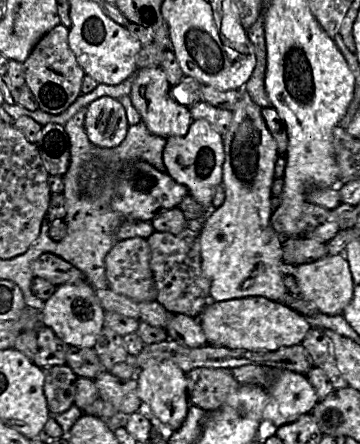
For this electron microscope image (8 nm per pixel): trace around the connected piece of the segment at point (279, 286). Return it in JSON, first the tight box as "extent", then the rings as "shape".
{"extent":[199,97,293,304],"shape":[[[246,97],[239,102],[237,108],[233,111],[233,119],[230,124],[228,131],[223,135],[223,146],[224,146],[224,163],[222,168],[222,185],[225,189],[225,199],[223,204],[216,209],[210,211],[204,219],[204,224],[199,232],[200,246],[201,246],[201,268],[204,275],[210,281],[210,301],[220,302],[231,299],[239,299],[246,297],[264,297],[271,301],[287,304],[288,295],[290,293],[286,289],[283,281],[285,274],[292,270],[293,266],[287,266],[282,260],[282,241],[283,238],[280,237],[272,227],[271,216],[273,214],[273,208],[271,203],[271,186],[274,181],[274,166],[278,157],[277,145],[269,132],[265,120],[261,113],[261,107],[255,104],[251,99]]]}

